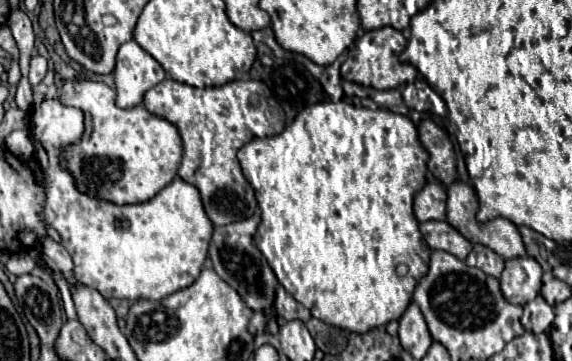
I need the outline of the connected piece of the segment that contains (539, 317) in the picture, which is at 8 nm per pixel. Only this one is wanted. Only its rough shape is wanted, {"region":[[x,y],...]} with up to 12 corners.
{"region":[[545,298],[527,302],[521,324],[547,332],[555,314]]}

